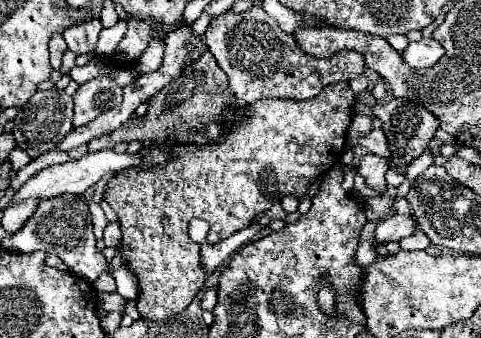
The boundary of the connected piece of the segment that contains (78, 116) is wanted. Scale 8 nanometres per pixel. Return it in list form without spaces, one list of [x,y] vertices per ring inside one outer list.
[[[98,77],[78,87],[74,95],[74,127],[90,123],[104,111],[118,107],[123,100],[122,87],[112,77]]]

